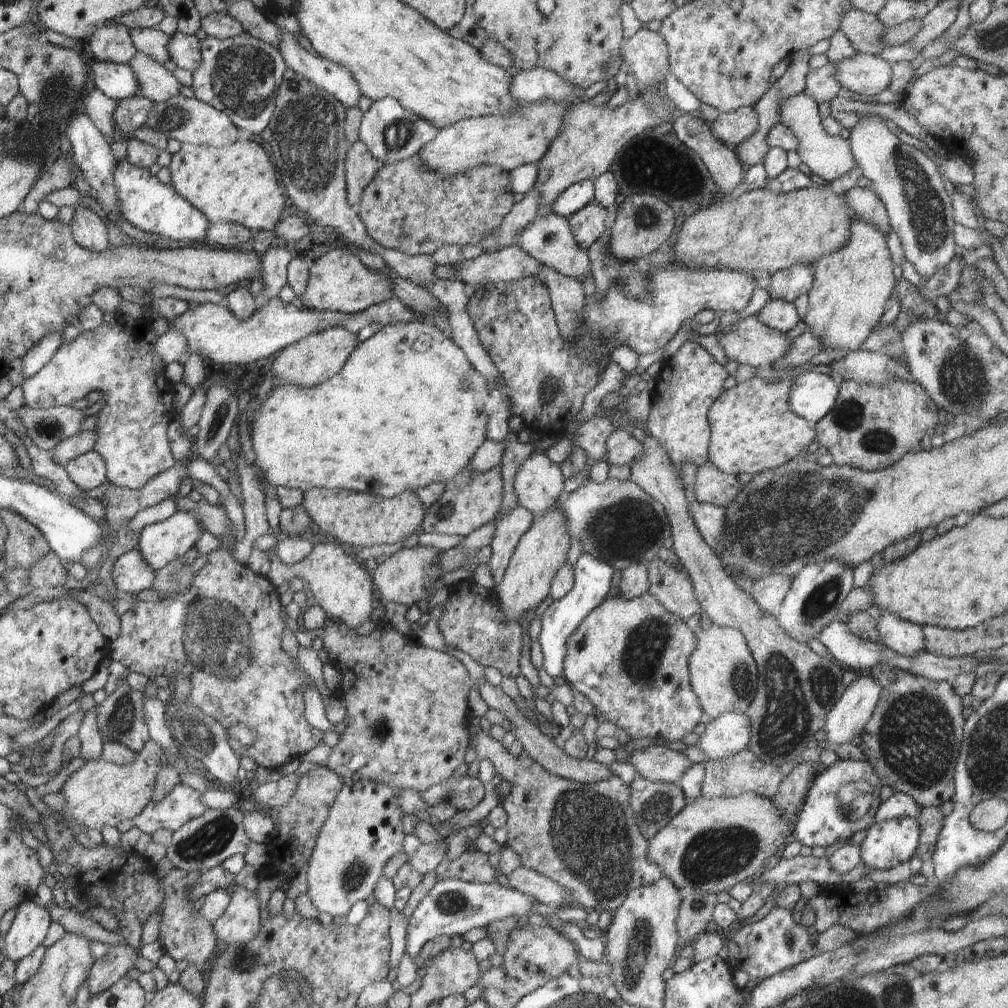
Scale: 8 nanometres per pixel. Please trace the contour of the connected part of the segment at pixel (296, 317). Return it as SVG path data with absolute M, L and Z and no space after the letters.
M394 296L384 303L374 305L359 313L344 314L334 311L315 311L302 307L297 302L285 303L278 297L266 301L256 309L246 320L241 321L234 313L220 303L202 303L188 307L187 310L169 326L170 329L180 330L188 341L190 353L198 353L205 363L212 369L238 367L248 370L248 366L256 360L262 360L282 350L290 344L306 338L309 334L317 333L334 325L342 325L351 333L358 335L360 330L368 324L376 322L379 326L390 323L410 321L425 322L414 314L399 298Z

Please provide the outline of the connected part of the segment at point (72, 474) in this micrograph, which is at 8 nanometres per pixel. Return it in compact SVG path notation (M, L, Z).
M94 450L81 454L78 458L70 460L64 466L70 480L82 490L98 488L107 480L107 464Z

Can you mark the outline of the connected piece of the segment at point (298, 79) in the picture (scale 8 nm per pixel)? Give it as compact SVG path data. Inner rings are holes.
M286 69L283 74L283 82L278 85L275 92L275 109L270 119L270 152L272 160L278 168L278 180L286 198L292 200L292 204L320 226L332 226L340 231L341 244L352 247L354 250L364 249L377 252L387 264L389 270L402 278L411 280L417 285L430 285L438 277L434 268L437 264L433 261L432 255L421 254L410 256L403 252L385 249L380 244L375 243L370 238L366 227L354 206L347 201L347 188L345 183L345 158L349 149L349 142L345 135L345 112L347 108L335 97L329 94L327 90L318 88L311 83L305 76Z

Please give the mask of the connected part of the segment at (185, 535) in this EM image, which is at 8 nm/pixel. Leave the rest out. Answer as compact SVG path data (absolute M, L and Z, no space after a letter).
M176 511L166 520L146 525L139 532L139 539L136 548L142 555L145 563L155 572L155 574L169 562L182 557L198 540L200 533L204 530L191 513Z

